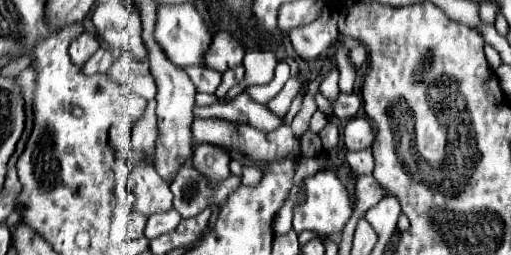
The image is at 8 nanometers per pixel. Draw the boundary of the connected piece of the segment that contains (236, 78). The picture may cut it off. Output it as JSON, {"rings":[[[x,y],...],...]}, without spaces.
{"rings":[[[241,65],[235,67],[235,69],[227,70],[222,74],[221,84],[217,88],[215,95],[219,98],[223,98],[233,85],[237,85],[237,83],[243,79],[243,75],[245,75],[245,69],[243,69]]]}

